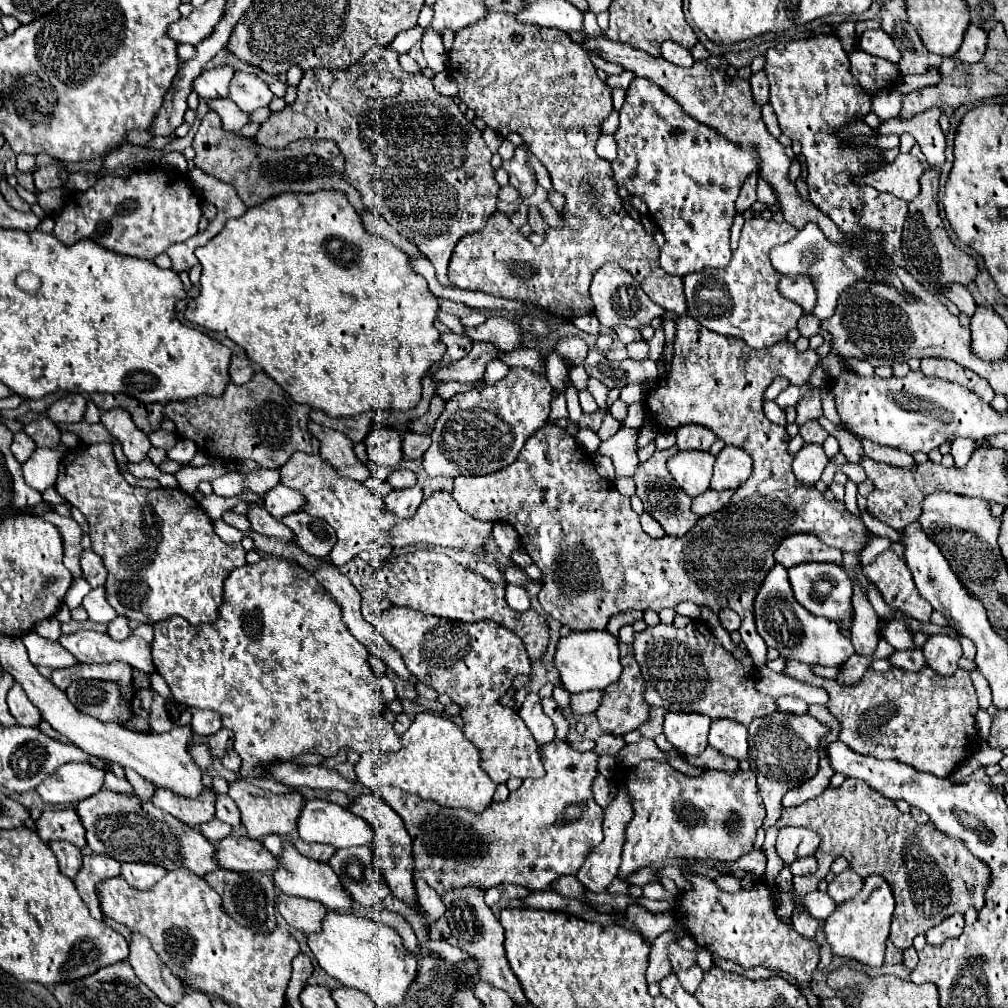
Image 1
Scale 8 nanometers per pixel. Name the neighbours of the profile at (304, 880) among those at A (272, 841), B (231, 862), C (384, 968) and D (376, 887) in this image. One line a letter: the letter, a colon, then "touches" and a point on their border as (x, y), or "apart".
A: touches (281, 846)
B: touches (277, 867)
C: touches (337, 910)
D: touches (340, 882)

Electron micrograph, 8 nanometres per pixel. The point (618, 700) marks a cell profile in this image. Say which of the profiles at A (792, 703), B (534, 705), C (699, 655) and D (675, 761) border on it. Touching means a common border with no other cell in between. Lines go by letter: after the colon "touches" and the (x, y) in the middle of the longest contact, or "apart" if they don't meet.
A: apart
B: apart
C: touches (643, 678)
D: apart

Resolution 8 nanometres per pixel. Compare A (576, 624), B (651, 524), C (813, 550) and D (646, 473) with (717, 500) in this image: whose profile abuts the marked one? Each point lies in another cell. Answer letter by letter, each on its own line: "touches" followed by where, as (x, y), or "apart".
A: touches (720, 508)
B: apart
C: apart
D: touches (692, 510)

